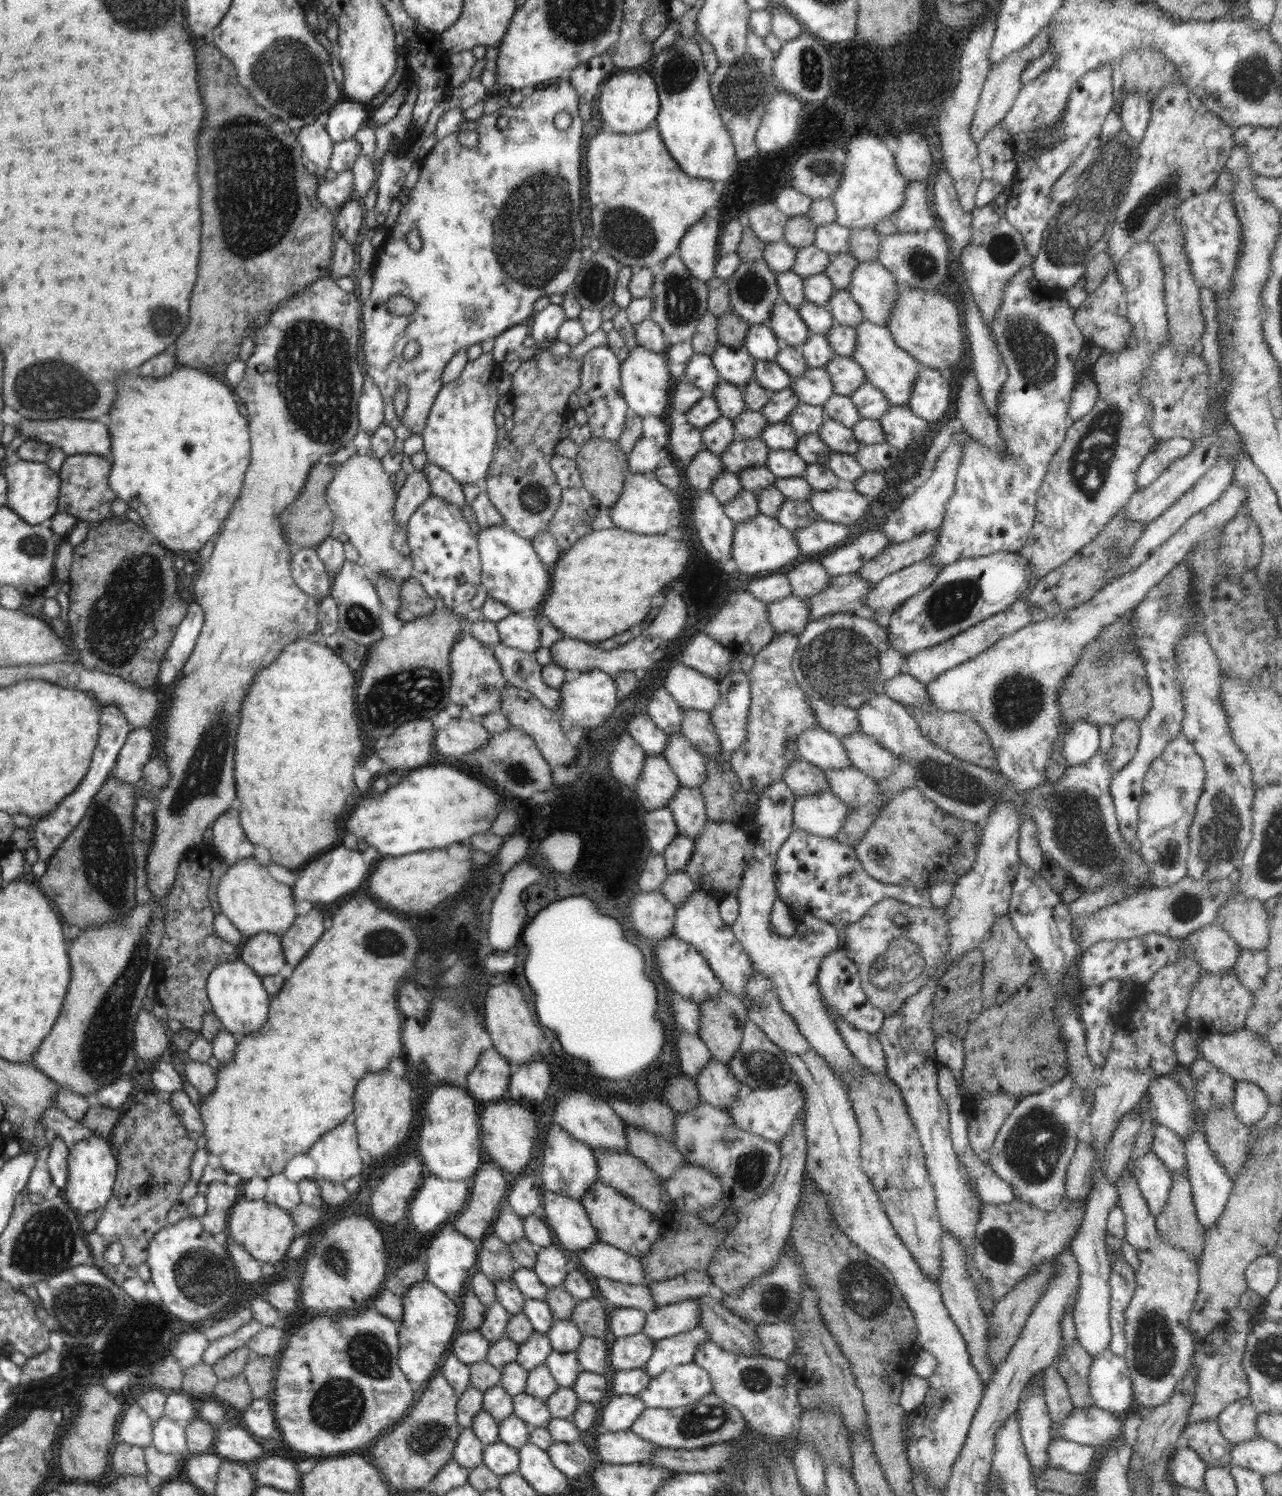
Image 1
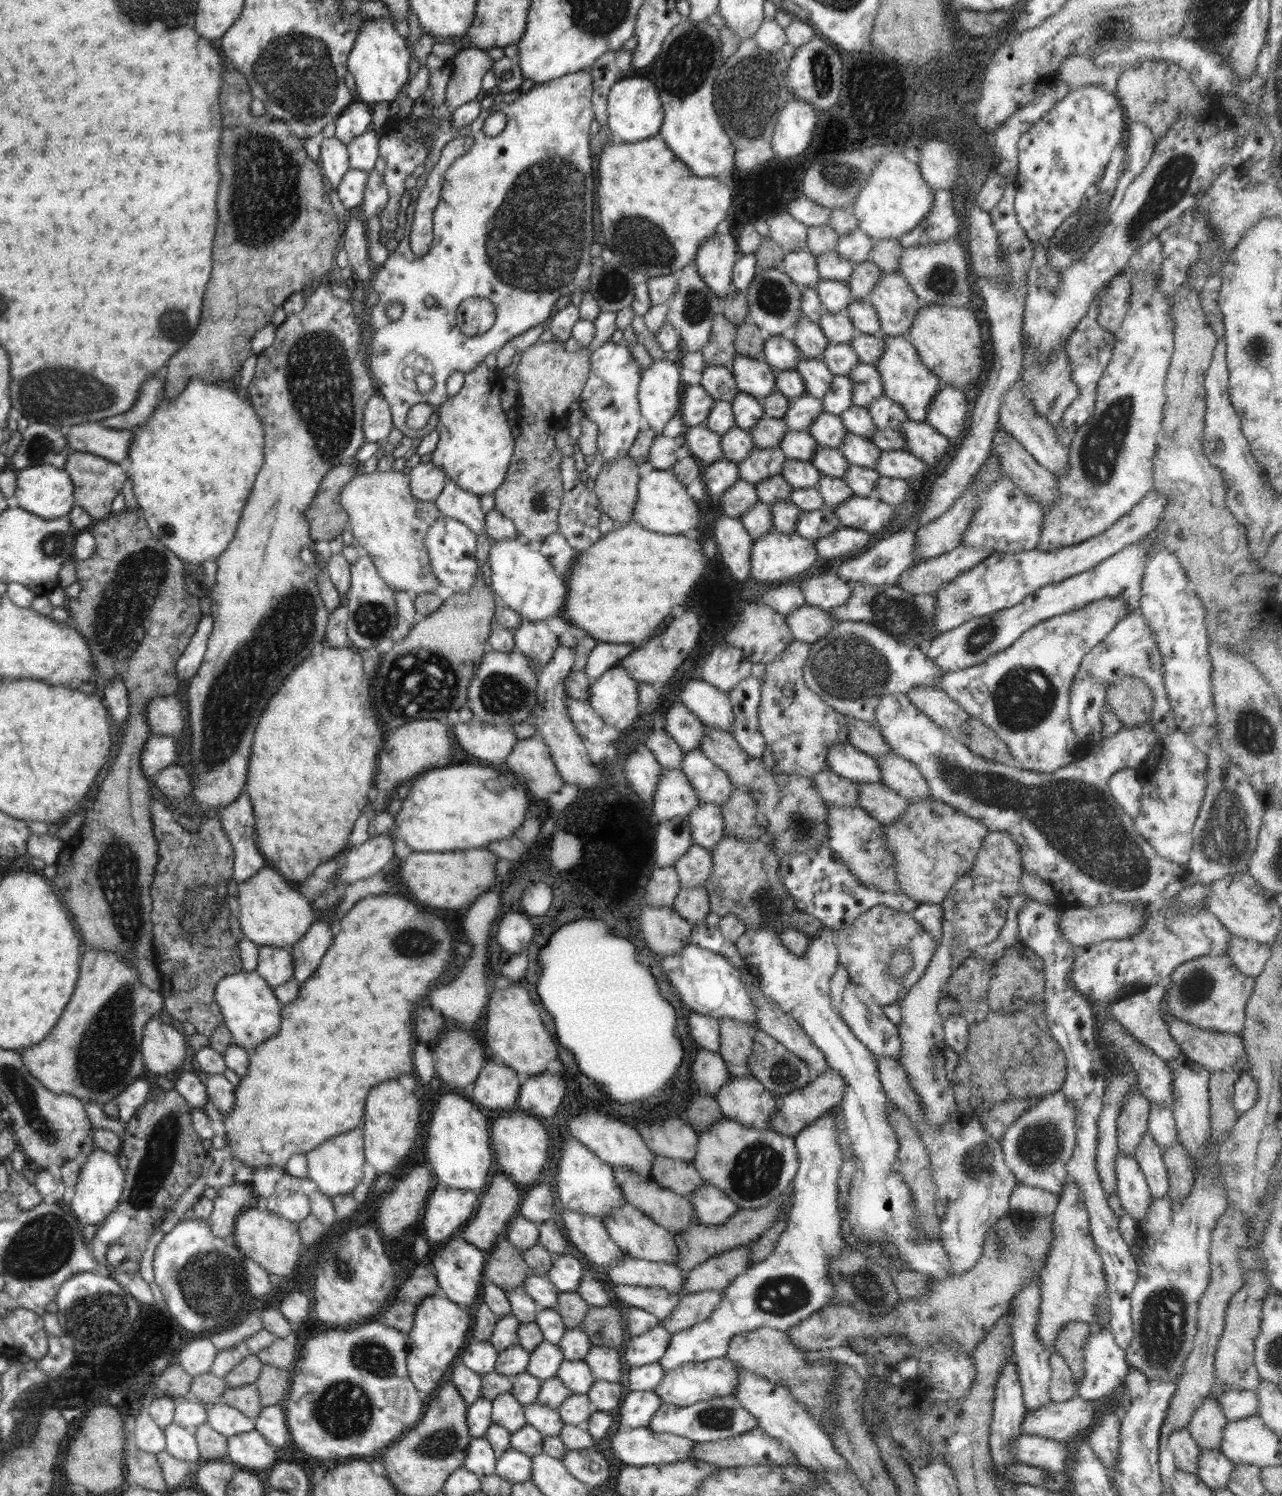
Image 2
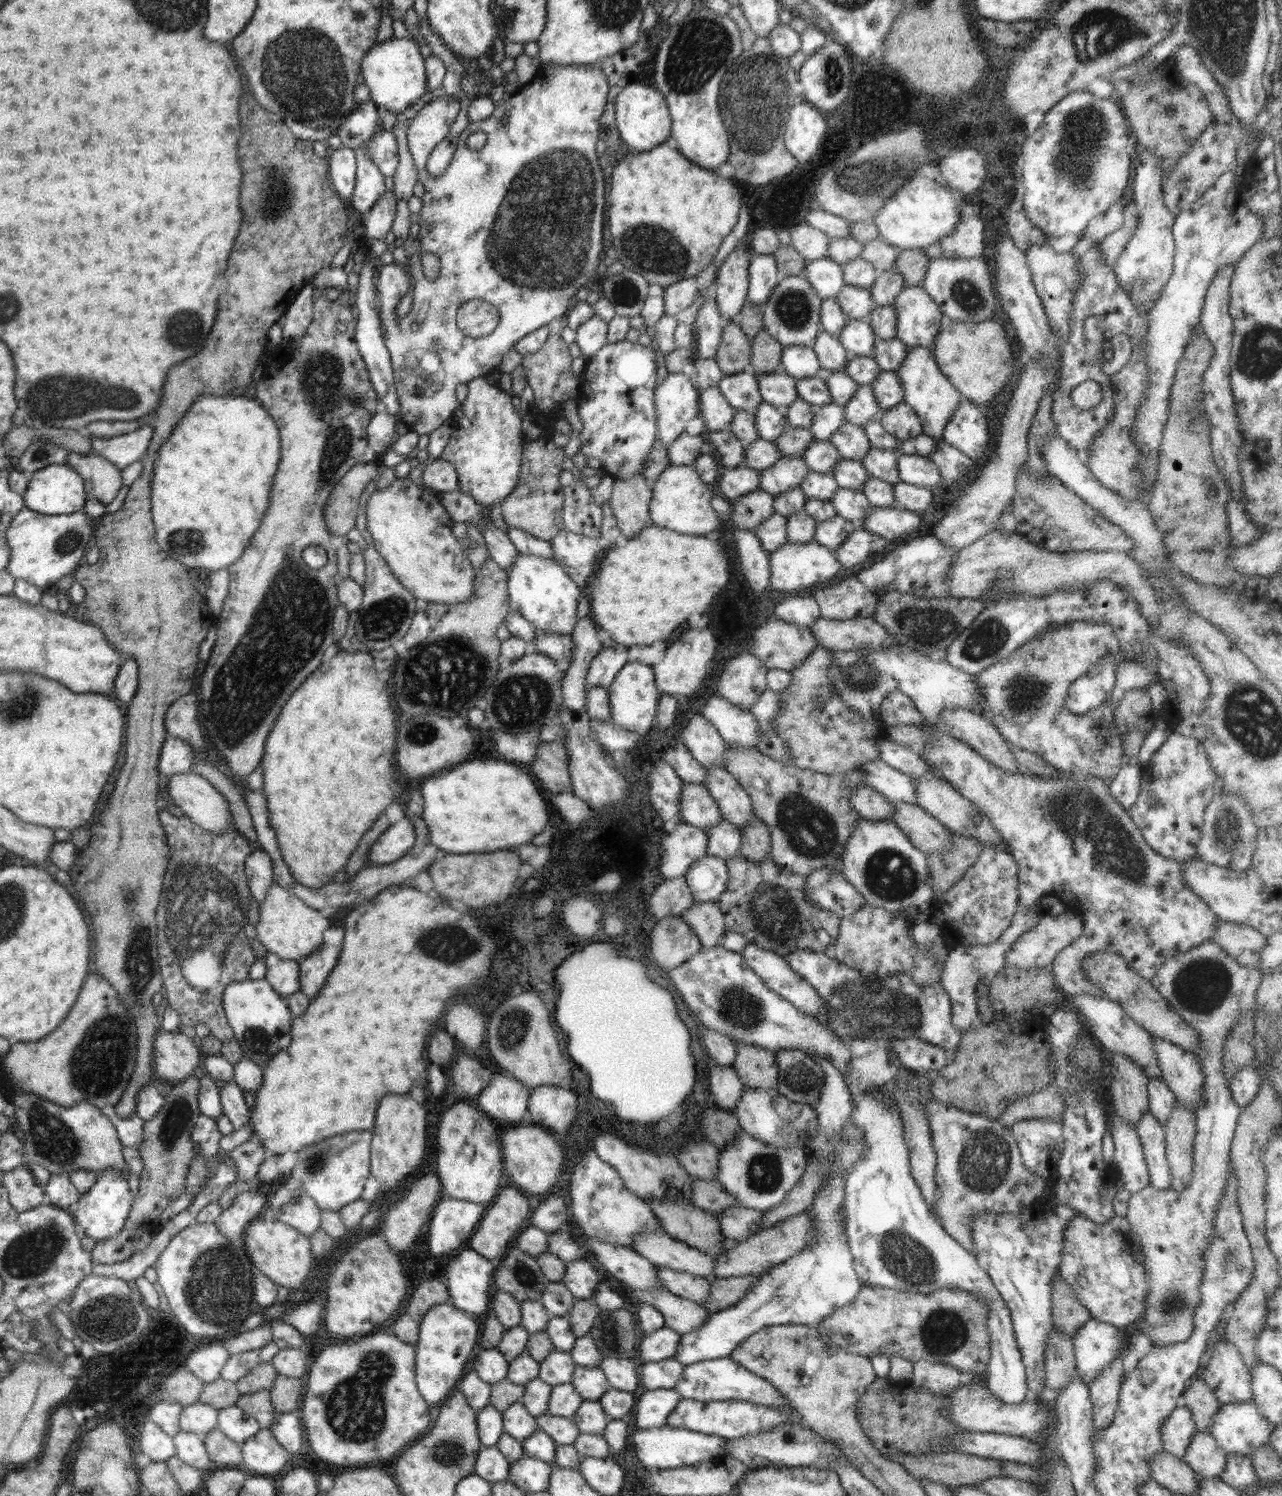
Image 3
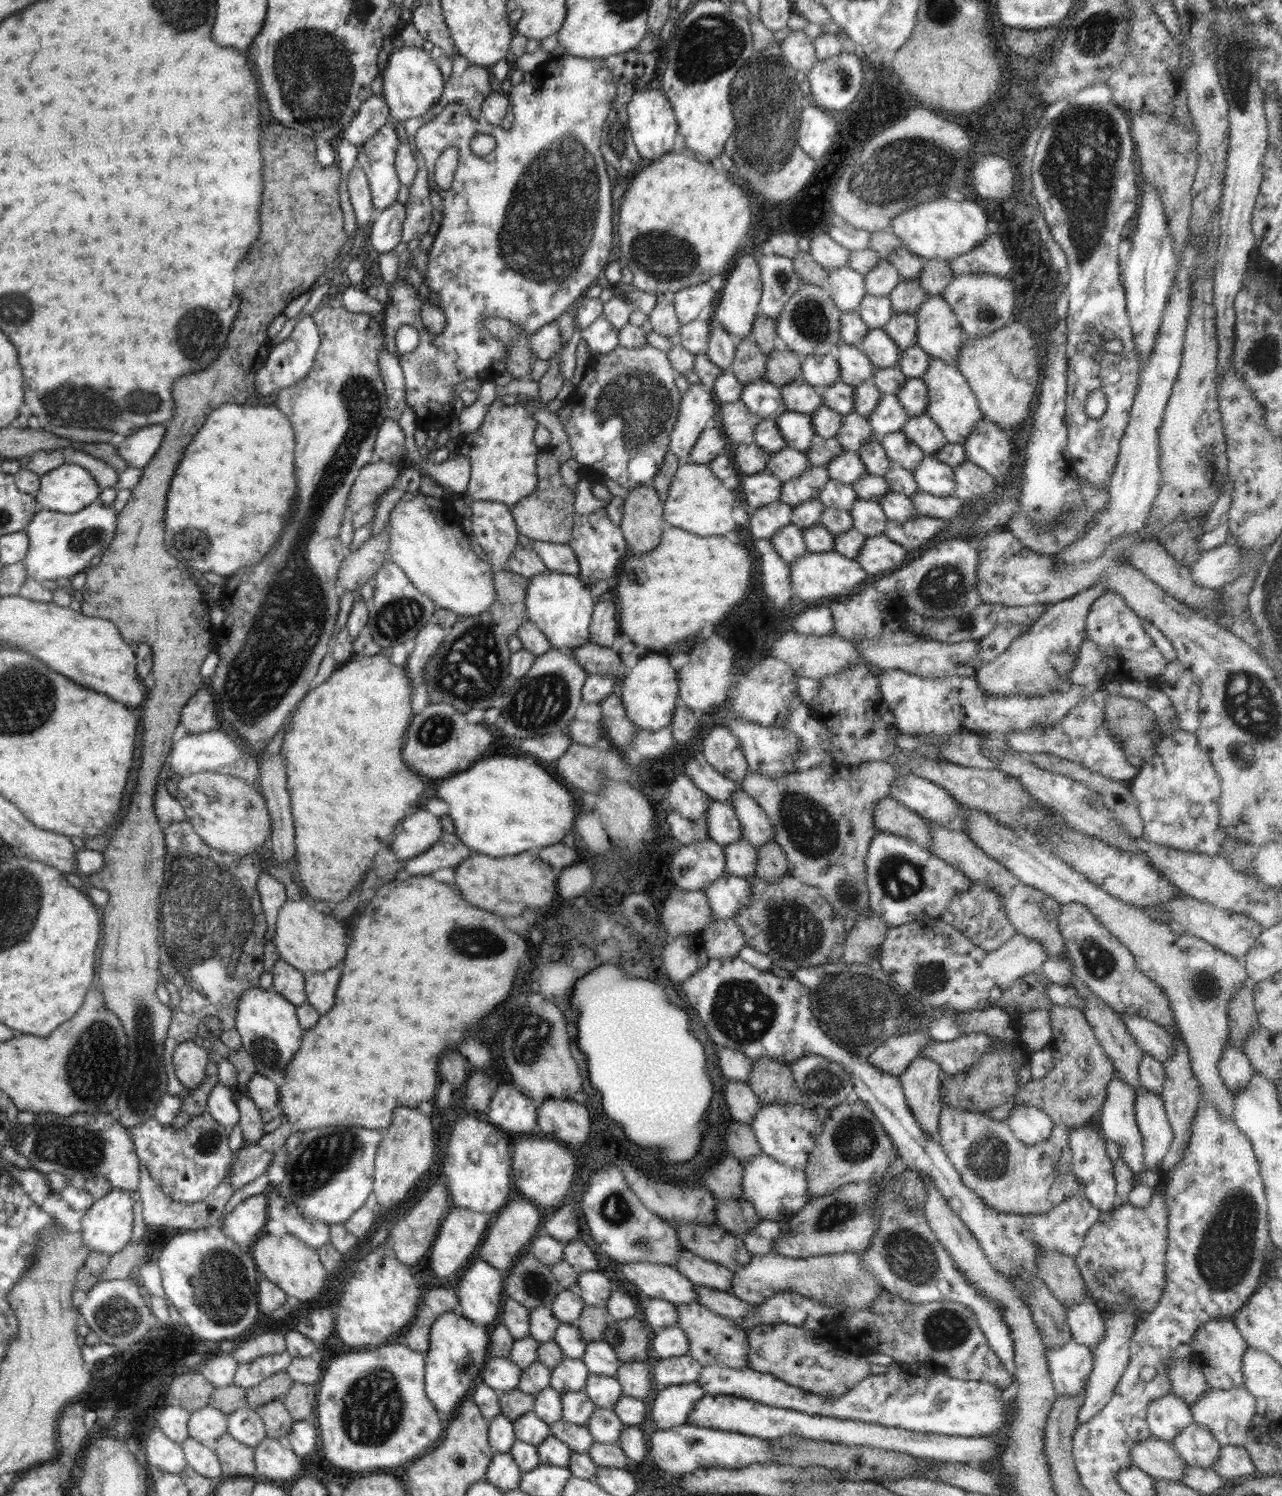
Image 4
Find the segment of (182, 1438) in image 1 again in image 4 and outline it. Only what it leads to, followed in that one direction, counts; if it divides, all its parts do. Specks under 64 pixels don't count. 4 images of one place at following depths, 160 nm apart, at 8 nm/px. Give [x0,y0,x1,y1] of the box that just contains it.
[180,1437,224,1480]

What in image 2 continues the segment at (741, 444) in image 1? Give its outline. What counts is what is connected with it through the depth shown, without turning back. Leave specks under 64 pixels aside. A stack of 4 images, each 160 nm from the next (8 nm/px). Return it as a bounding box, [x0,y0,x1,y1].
[737,447,788,485]

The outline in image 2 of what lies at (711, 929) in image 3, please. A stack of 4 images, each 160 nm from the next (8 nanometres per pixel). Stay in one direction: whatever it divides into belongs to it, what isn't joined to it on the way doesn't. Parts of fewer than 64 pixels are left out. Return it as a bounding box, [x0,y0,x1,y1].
[672,887,711,926]

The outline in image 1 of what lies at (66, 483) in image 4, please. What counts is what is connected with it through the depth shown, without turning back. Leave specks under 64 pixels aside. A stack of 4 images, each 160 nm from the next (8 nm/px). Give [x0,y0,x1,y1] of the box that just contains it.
[3,459,60,524]

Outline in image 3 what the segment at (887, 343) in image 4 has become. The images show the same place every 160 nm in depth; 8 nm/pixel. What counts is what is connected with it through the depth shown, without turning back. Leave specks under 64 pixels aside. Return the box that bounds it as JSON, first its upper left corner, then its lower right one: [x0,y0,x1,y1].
[837,320,878,356]

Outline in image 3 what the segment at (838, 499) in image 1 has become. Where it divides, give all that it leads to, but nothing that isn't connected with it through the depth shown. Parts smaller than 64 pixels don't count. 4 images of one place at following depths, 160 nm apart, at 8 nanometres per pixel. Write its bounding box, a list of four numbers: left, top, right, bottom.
[863,506,920,545]

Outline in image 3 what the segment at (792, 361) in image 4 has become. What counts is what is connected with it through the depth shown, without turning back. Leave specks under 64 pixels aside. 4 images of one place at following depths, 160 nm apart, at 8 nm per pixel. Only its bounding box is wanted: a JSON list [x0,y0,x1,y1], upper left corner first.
[750,330,783,374]

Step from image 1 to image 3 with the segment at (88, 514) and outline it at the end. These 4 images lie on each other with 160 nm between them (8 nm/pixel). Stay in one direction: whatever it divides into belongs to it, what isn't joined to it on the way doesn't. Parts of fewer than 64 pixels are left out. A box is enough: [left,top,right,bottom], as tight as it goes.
[67,452,123,507]

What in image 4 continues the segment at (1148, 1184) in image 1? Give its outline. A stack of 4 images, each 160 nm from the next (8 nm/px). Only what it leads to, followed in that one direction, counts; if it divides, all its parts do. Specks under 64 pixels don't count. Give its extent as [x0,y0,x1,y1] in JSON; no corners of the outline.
[1135,1086,1174,1169]

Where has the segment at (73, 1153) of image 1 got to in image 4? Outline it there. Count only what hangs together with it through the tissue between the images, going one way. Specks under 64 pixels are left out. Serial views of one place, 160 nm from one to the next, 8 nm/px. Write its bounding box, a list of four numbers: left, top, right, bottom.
[80,1187,134,1256]

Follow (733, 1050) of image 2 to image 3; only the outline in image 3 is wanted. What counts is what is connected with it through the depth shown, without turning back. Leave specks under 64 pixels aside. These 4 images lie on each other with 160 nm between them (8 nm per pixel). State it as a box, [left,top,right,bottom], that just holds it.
[733,1043,778,1089]

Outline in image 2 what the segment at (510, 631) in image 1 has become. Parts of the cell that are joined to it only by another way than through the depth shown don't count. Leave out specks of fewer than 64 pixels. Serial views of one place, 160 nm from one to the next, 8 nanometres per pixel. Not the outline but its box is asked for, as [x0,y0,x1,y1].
[512,620,560,666]

